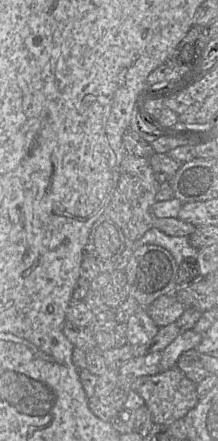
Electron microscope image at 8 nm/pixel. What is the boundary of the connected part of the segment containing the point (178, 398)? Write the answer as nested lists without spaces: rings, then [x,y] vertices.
[[[175,366],[151,376],[135,379],[128,389],[139,394],[155,425],[170,425],[198,403],[196,385]]]

